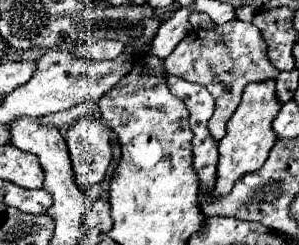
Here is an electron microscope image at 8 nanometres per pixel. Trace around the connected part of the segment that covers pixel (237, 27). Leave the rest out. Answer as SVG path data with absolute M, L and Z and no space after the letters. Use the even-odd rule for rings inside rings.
M235 18L227 24L215 26L213 30L189 32L165 58L165 74L201 84L209 90L215 100L215 112L207 126L211 136L215 140L221 140L225 136L225 124L237 110L245 86L251 82L275 80L279 76L279 70L273 68L267 58L267 46L261 38L261 32L253 24Z

